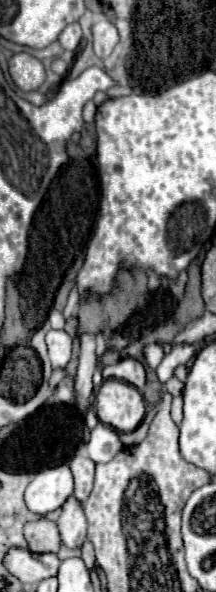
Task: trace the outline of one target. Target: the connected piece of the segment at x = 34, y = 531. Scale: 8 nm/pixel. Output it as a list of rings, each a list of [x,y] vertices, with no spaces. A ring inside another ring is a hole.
[[[38,518],[24,526],[24,538],[28,542],[28,550],[36,554],[52,552],[56,554],[60,548],[60,534],[54,522],[46,518]]]

